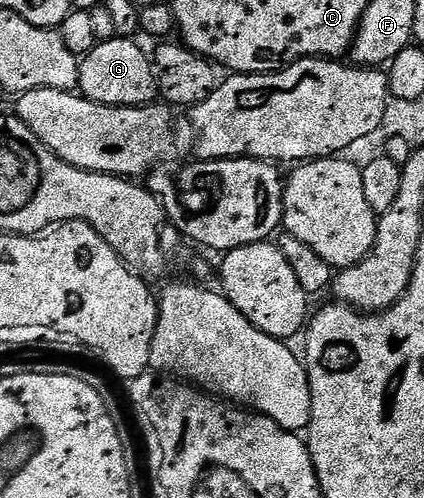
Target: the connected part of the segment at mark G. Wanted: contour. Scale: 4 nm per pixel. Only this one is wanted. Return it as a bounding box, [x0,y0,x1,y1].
[80,37,159,106]

